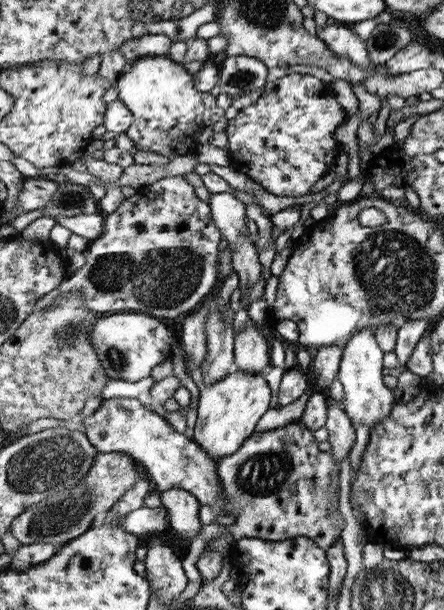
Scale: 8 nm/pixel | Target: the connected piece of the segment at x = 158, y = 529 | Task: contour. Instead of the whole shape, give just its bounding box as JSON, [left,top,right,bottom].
[123,505,170,536]

